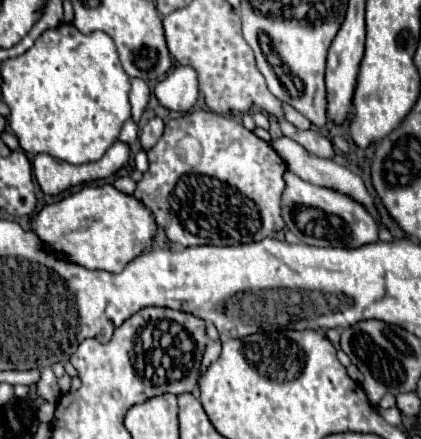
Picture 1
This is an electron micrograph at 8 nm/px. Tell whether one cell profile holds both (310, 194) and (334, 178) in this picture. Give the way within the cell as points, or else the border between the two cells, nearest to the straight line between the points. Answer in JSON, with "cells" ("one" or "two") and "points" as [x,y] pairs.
{"cells":"two","points":[[287,169],[292,170],[299,178],[311,184],[334,188],[339,192],[343,192],[343,194],[348,194],[351,198],[364,205]]}

